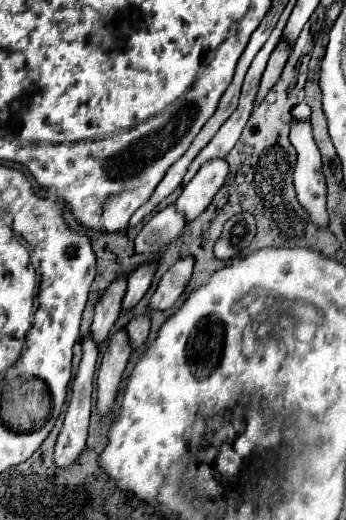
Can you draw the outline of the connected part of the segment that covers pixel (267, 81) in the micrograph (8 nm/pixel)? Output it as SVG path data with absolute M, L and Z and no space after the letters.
M280 42L280 44L276 46L276 50L272 52L270 60L268 60L268 66L266 66L266 70L264 70L264 76L262 76L260 90L258 90L258 96L256 96L254 106L258 106L258 104L266 98L266 94L272 90L272 86L278 82L286 60L288 60L288 54L286 54L286 50L282 50L282 42Z

